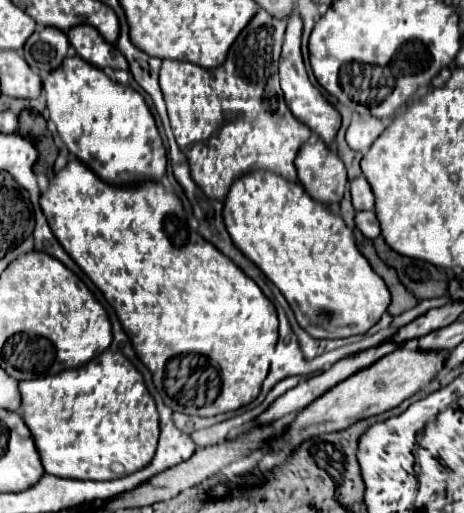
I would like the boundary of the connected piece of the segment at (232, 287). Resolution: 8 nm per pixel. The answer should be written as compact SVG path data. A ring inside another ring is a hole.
M70 158L68 166L58 172L50 180L50 188L42 192L40 196L42 212L48 218L48 224L58 238L58 242L64 246L64 250L74 258L74 262L84 270L84 274L96 284L96 288L104 294L110 306L114 306L124 332L128 334L138 358L142 364L152 372L152 380L156 390L162 394L162 400L168 408L174 412L182 412L188 416L216 416L224 412L234 412L242 406L248 406L262 390L262 382L270 368L270 358L274 354L274 346L278 342L278 318L274 304L262 294L262 290L230 260L226 258L216 246L212 246L208 240L204 240L198 232L190 230L186 224L186 214L182 208L182 202L174 196L174 192L166 192L160 182L144 182L144 186L128 186L118 188L110 186L104 180L100 180L88 166L84 166L78 158Z

